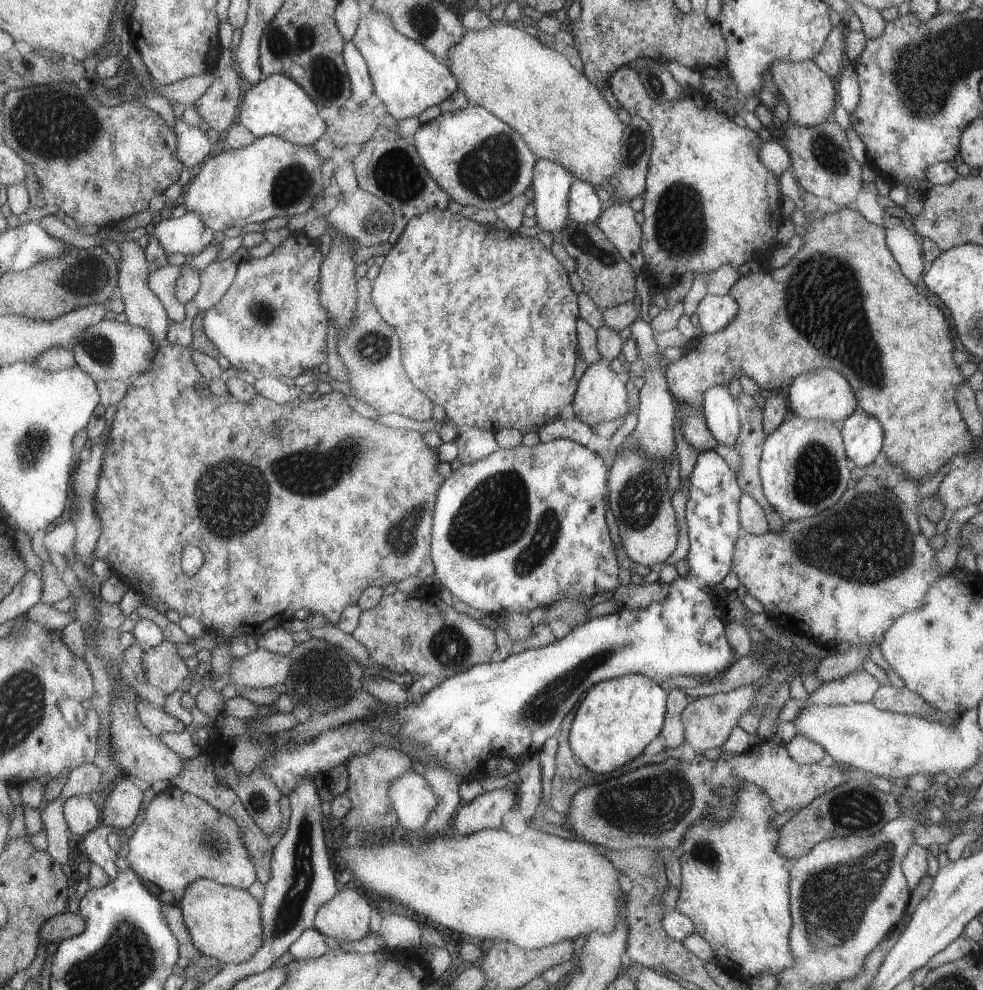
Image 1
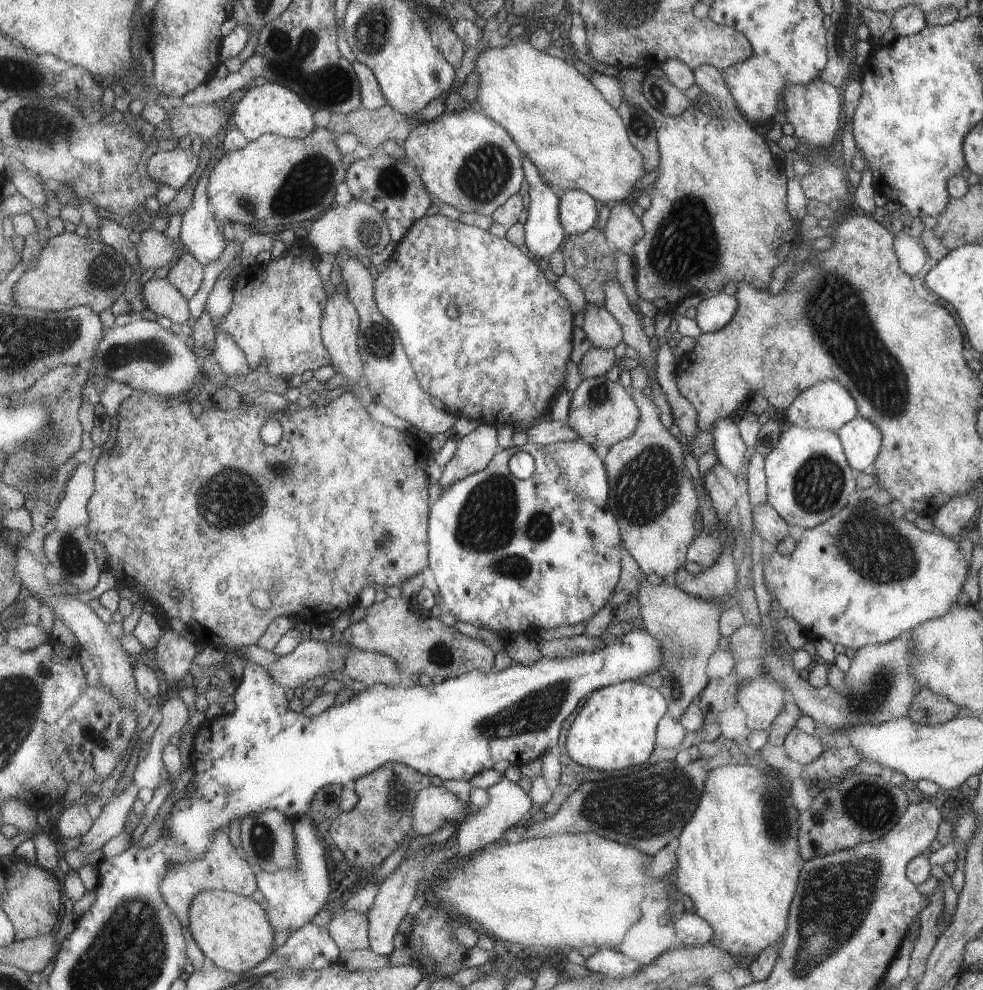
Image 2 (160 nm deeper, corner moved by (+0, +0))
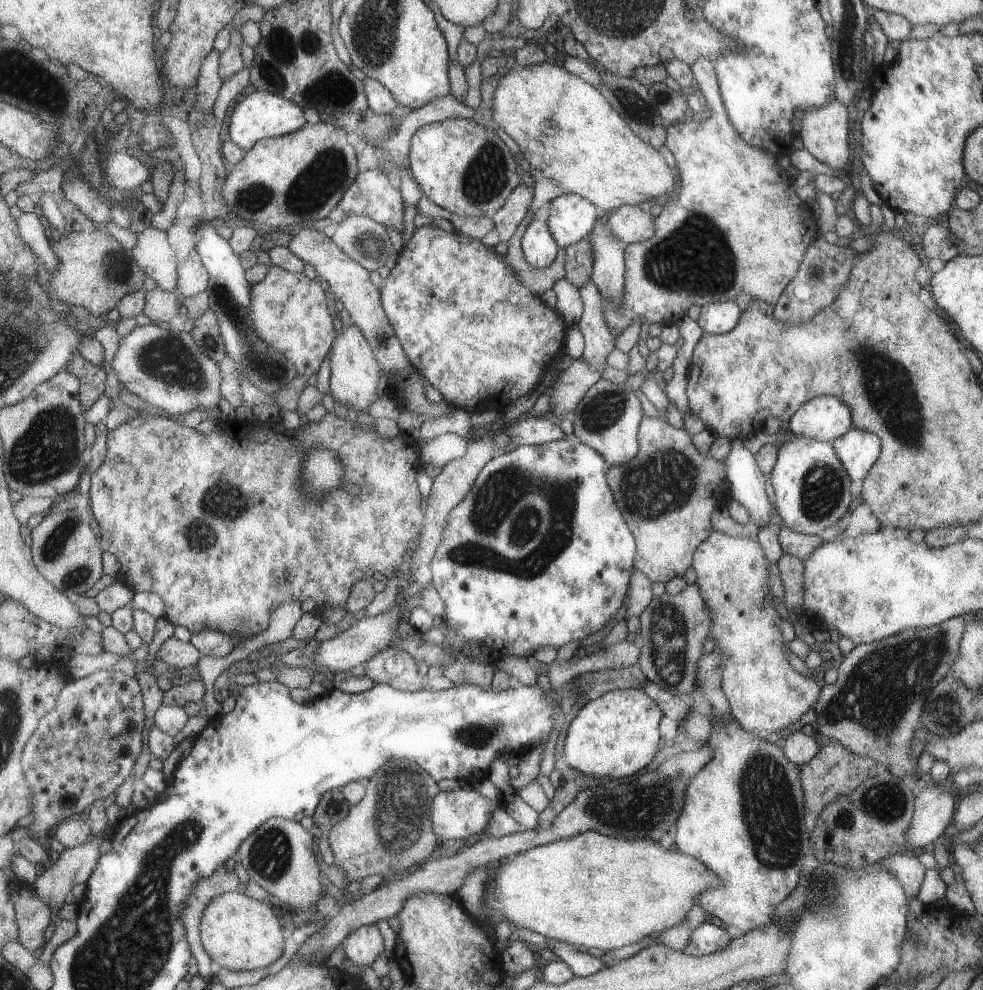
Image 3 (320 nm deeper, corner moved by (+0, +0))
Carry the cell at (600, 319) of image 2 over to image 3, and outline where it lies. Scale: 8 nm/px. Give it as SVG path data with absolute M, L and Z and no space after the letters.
M587 279L578 291L582 300L582 313L576 326L584 338L581 358L591 369L602 371L606 366L606 356L614 348L615 337L610 335L603 320L601 296L595 283Z

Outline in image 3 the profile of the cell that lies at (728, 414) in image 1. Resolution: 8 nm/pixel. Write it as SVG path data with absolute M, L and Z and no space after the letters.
M730 441L731 449L725 458L726 483L730 488L730 499L737 500L741 506L744 506L751 518L751 523L761 530L769 524L771 514L771 502L764 489L766 476L759 470L754 455L749 453L741 443L741 441Z

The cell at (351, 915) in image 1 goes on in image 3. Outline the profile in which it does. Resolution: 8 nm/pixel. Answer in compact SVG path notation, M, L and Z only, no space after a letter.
M373 924L357 927L341 945L351 962L357 966L371 966L383 954L383 940Z

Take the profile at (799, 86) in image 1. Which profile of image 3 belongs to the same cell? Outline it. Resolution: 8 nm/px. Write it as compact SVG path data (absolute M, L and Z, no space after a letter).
M830 97L828 102L819 108L810 107L807 111L803 111L801 118L801 129L796 133L801 142L819 162L826 164L835 174L840 175L849 162L849 150L847 150L847 106Z

